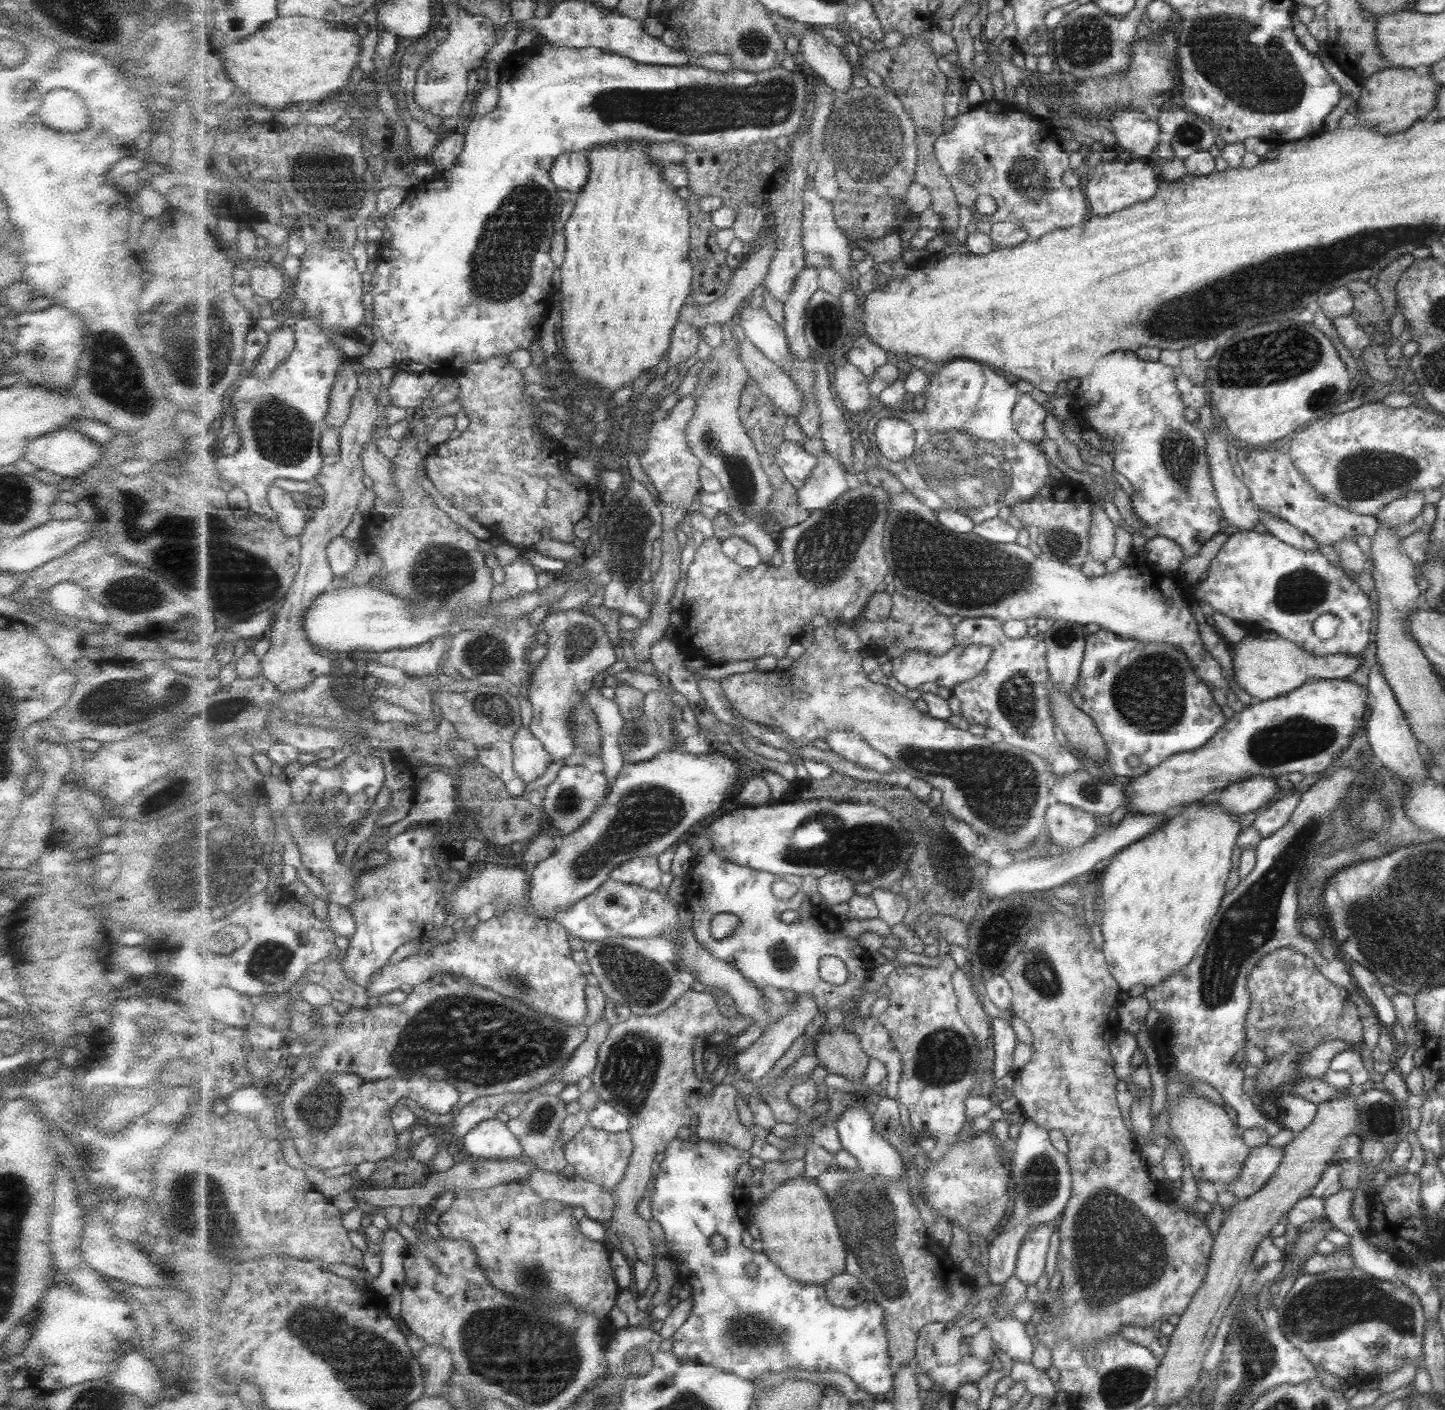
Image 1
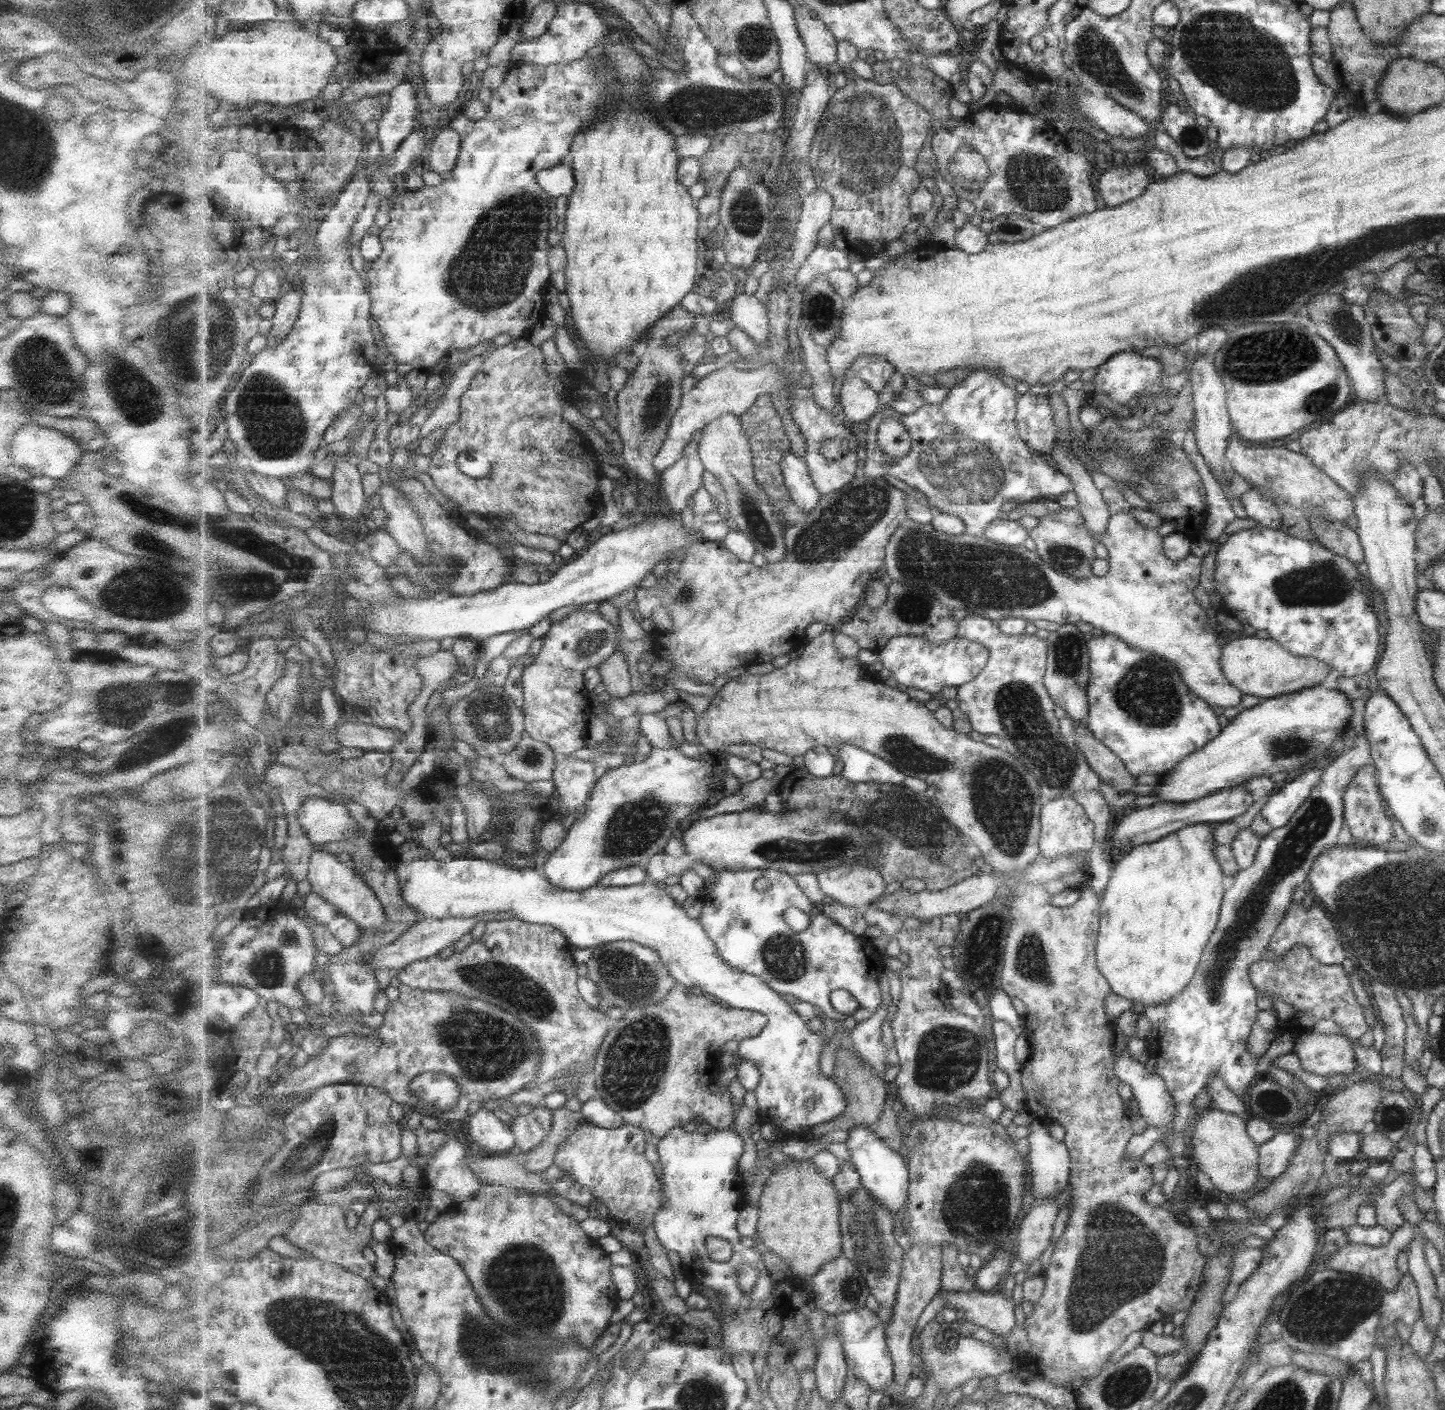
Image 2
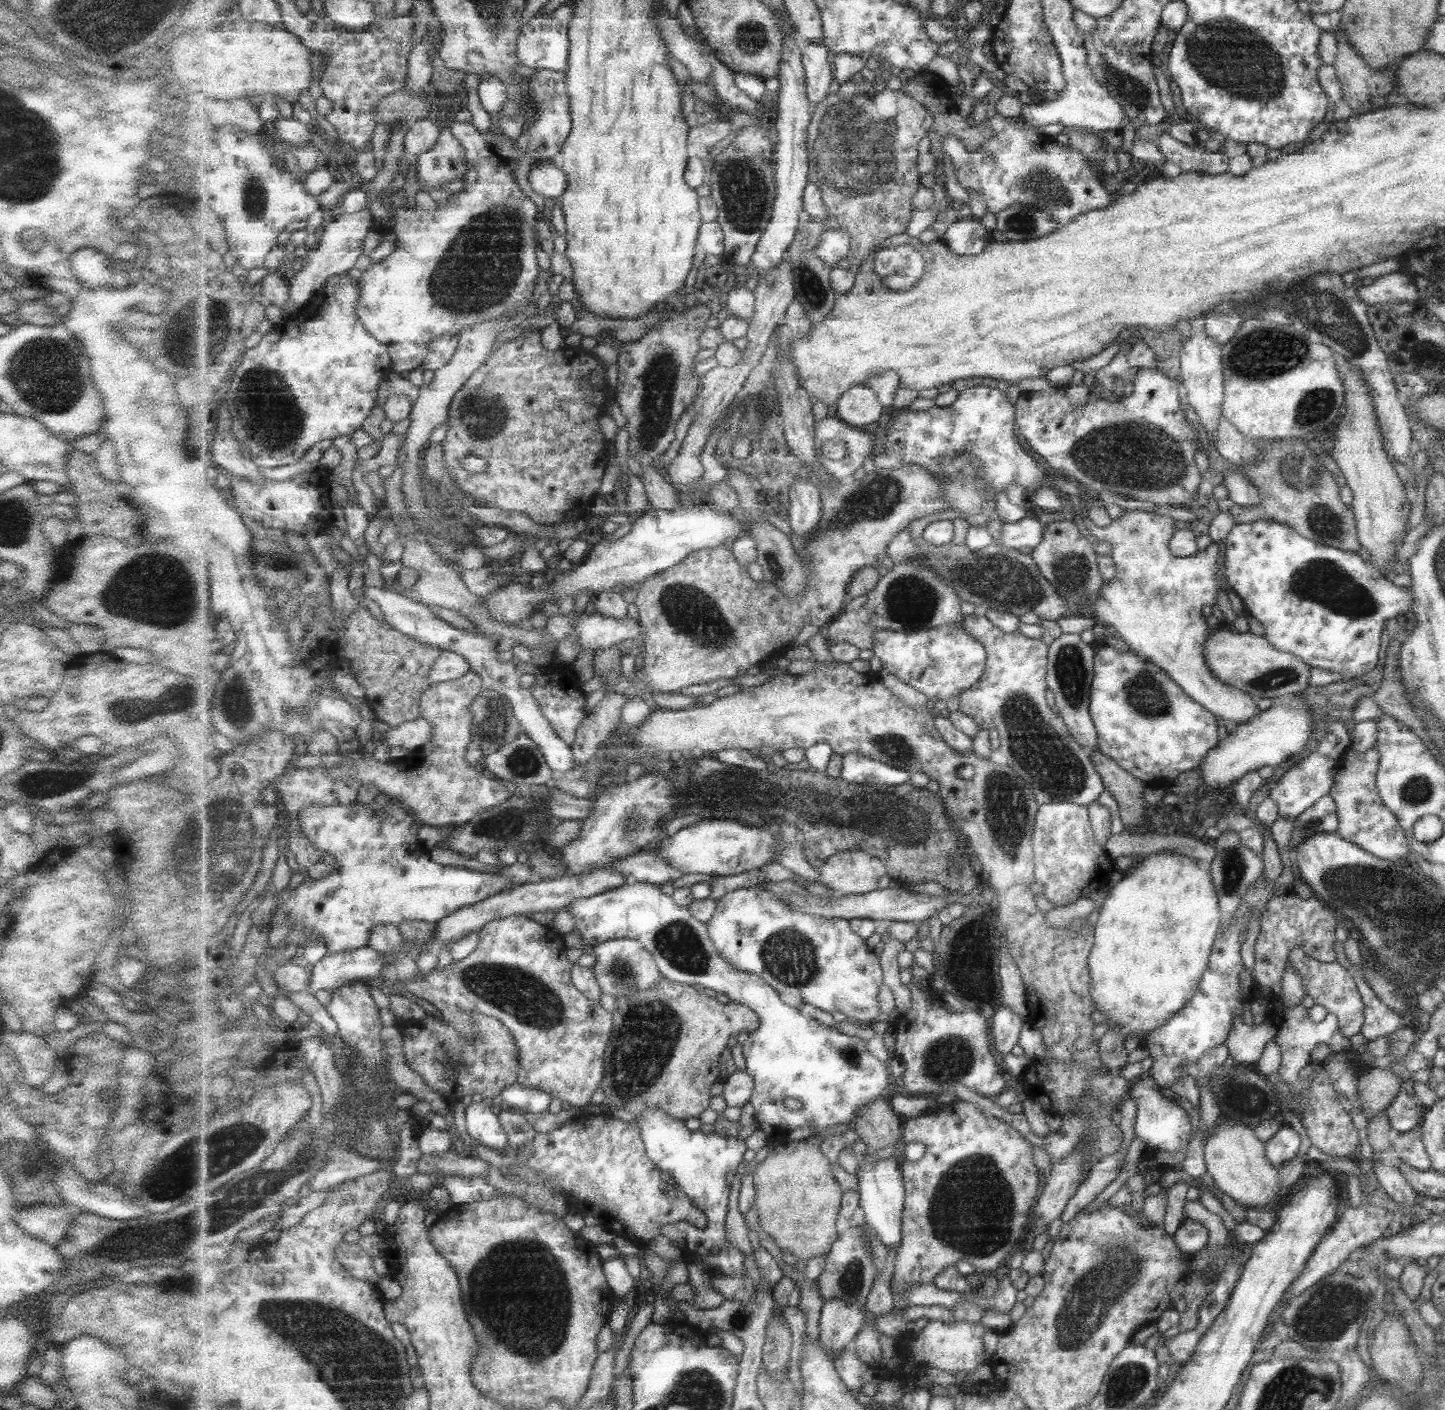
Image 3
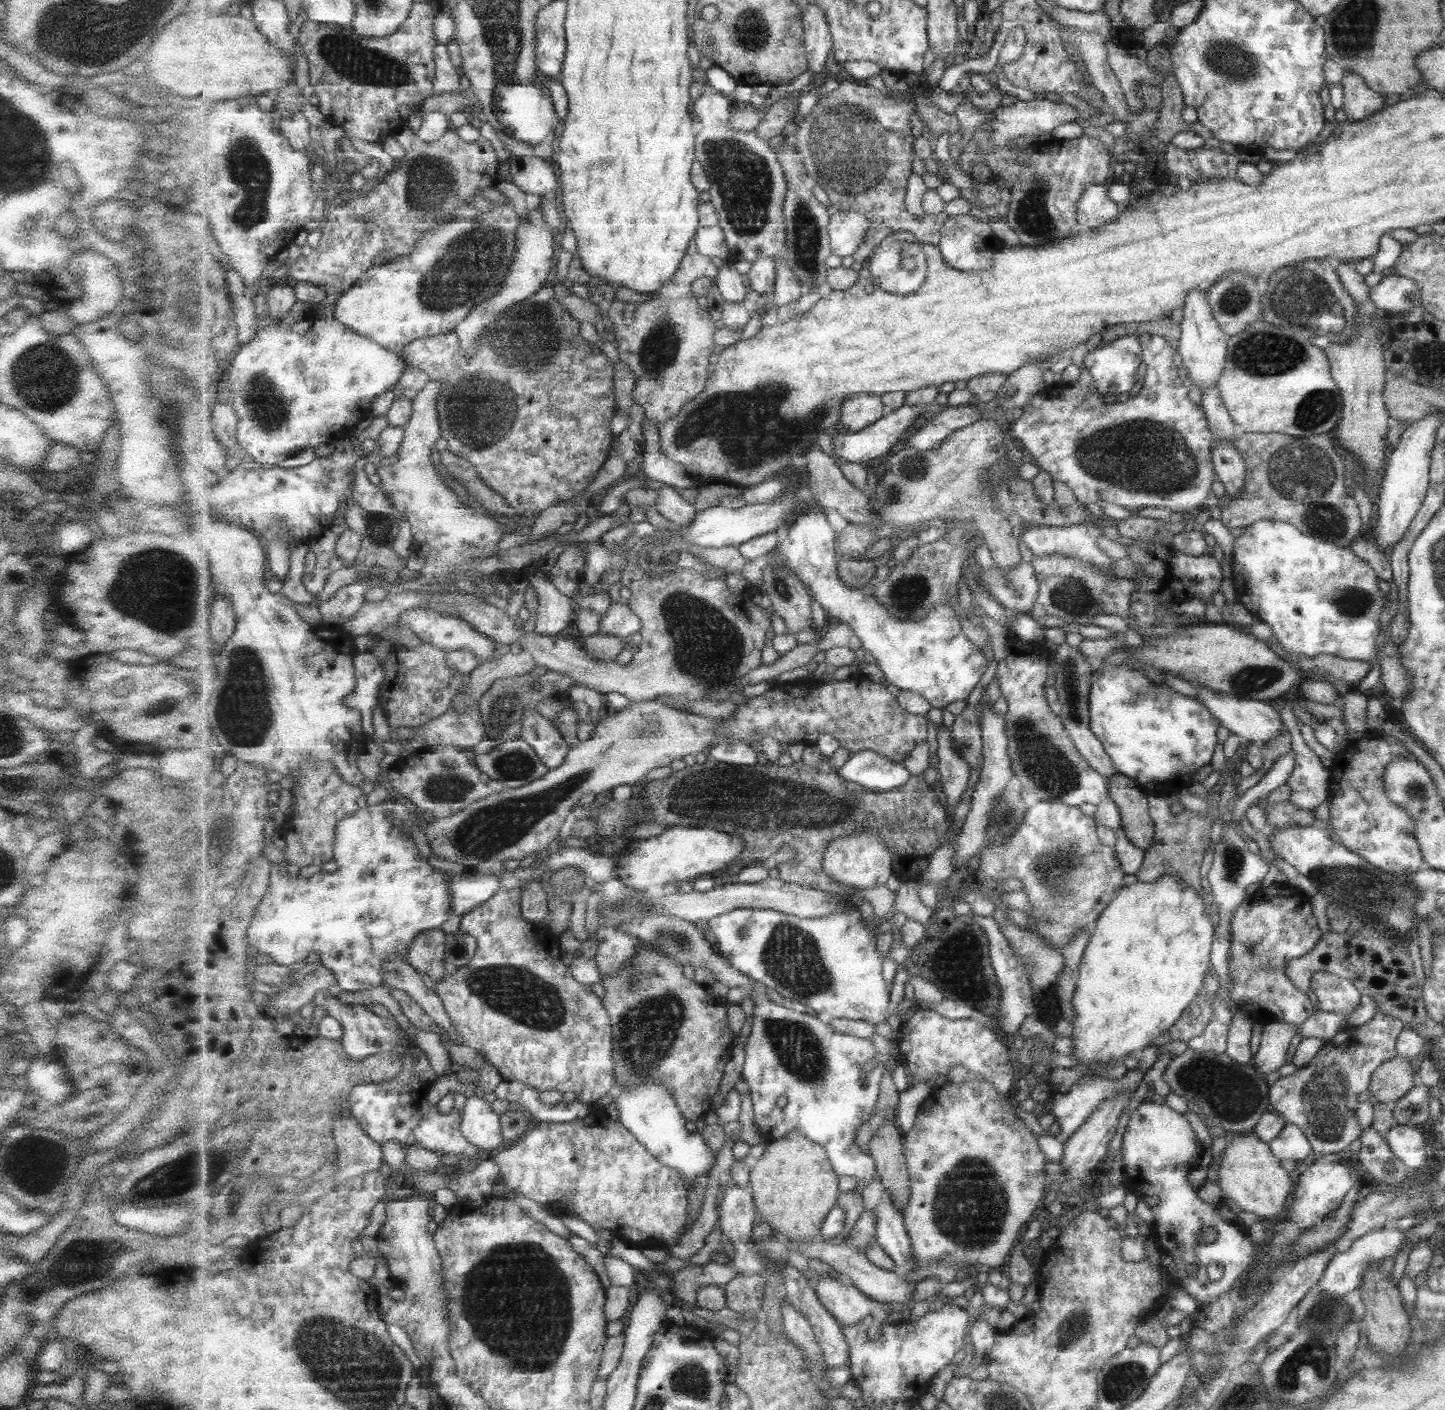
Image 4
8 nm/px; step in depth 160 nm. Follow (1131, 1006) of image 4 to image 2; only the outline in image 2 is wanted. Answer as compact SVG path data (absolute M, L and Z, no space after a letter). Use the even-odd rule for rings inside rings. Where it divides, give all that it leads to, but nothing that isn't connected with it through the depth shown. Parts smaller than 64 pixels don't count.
M1204 823L1185 826L1180 830L1167 834L1164 838L1151 842L1150 844L1141 844L1132 847L1121 860L1112 863L1111 876L1103 890L1101 901L1099 902L1099 911L1101 912L1101 928L1099 929L1098 943L1096 946L1096 957L1098 968L1103 978L1109 984L1111 991L1117 996L1122 996L1135 1002L1135 1004L1143 1004L1145 1007L1161 1004L1177 993L1181 992L1187 982L1190 982L1195 974L1197 963L1201 954L1201 949L1214 929L1217 923L1218 911L1220 908L1222 895L1225 890L1225 877L1213 856L1213 828L1205 826Z

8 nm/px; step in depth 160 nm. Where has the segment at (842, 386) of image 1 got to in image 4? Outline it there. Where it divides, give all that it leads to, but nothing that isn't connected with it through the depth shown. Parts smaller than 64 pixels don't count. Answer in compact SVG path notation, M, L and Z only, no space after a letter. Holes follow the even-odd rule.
M857 394L842 407L838 428L849 432L861 432L885 416L881 395Z

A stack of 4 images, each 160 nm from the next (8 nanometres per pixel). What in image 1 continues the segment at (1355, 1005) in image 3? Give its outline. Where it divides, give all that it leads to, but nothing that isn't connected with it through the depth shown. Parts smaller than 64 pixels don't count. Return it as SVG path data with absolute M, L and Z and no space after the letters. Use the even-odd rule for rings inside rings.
M1279 948L1264 954L1253 966L1247 976L1249 1006L1244 1018L1244 1035L1247 1044L1262 1050L1264 1063L1261 1063L1254 1076L1256 1097L1270 1090L1288 1089L1302 1076L1296 1071L1298 1060L1311 1052L1322 1041L1341 1040L1347 1044L1362 1042L1362 1026L1358 1012L1350 1001L1348 993L1331 985L1319 971L1314 962L1292 948Z

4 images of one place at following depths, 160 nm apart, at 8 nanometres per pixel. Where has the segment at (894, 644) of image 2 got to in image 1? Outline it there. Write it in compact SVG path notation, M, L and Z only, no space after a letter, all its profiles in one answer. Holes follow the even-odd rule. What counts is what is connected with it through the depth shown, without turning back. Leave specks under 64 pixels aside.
M955 645L947 654L933 655L929 651L908 650L905 654L891 660L893 675L896 680L905 686L906 690L916 689L925 682L934 682L938 686L953 692L958 684L970 681L977 674L982 673L994 650L990 646Z

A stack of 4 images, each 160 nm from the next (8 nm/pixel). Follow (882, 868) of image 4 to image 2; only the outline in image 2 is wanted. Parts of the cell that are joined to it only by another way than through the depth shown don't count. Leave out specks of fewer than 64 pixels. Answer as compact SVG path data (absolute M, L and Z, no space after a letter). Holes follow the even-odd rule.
M843 865L818 875L821 891L838 904L852 908L867 908L881 898L887 880L877 866Z

